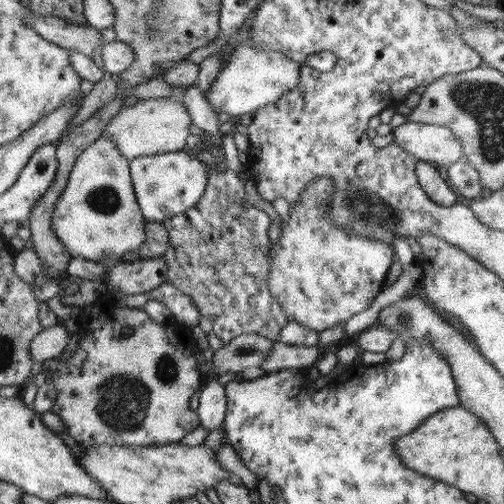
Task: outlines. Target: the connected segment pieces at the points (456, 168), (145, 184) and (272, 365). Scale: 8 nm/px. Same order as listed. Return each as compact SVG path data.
M464 158L447 167L448 183L463 200L480 196L484 186L480 184L477 170Z
M189 149L139 156L129 161L129 169L136 201L148 221L162 223L172 215L186 212L202 198L208 186L208 165L189 152Z
M276 340L272 349L273 352L260 367L268 373L311 368L322 358L320 350L315 346L284 344Z

